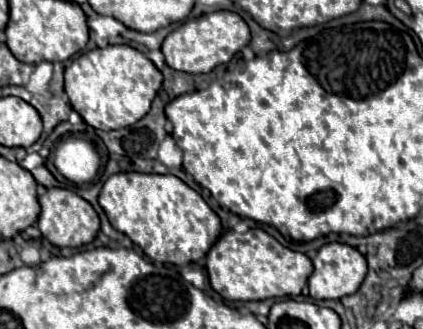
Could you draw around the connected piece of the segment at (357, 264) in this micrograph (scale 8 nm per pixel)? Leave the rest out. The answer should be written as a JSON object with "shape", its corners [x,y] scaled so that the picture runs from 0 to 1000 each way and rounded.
{"shape":[[[768,742],[754,754],[749,778],[740,784],[740,833],[730,845],[730,900],[745,912],[778,912],[778,906],[811,906],[825,894],[839,894],[868,833],[868,796],[863,784],[820,742]]]}

